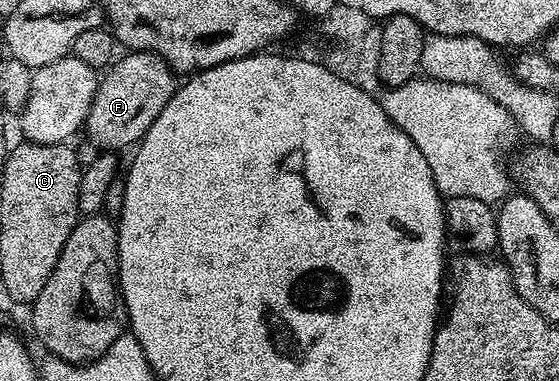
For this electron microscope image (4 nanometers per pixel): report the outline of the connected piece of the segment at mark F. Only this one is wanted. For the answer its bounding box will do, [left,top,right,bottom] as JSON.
[83,51,179,153]

